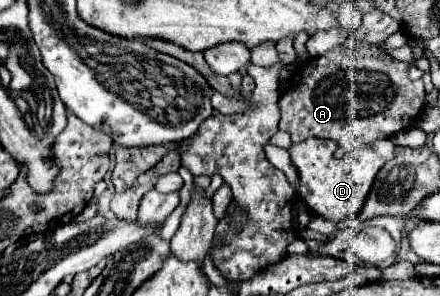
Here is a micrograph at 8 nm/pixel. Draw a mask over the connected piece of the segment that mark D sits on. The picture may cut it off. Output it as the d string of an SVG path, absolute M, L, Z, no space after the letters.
M308 138L298 146L292 144L288 152L292 164L298 170L298 182L294 186L294 192L322 218L340 222L350 220L360 212L366 194L374 182L374 176L386 162L390 162L390 158L394 158L396 144L390 138L377 140L356 152L346 154L346 158L336 158L334 156L336 148L338 148L336 142L324 138Z

